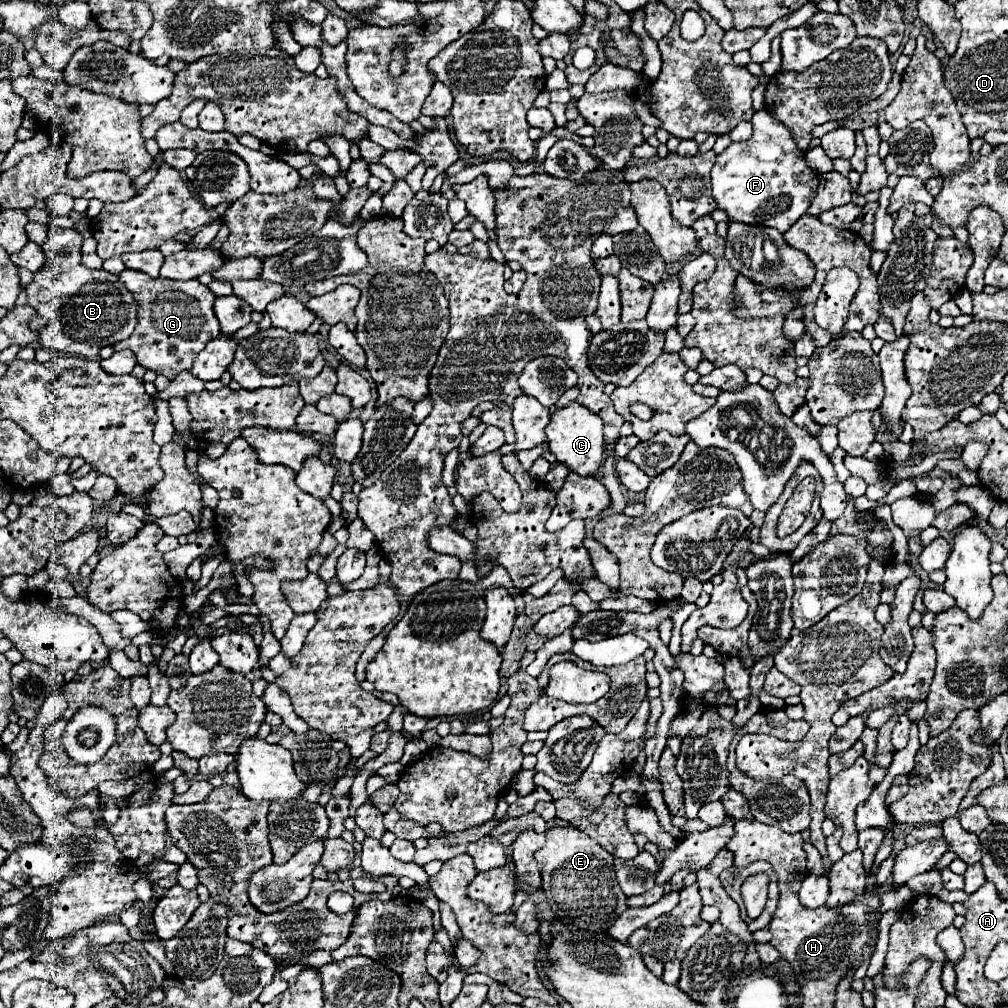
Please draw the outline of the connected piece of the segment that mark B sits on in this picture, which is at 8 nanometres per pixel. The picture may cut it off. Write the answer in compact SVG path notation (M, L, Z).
M50 229L42 247L46 263L34 273L34 281L26 287L26 305L36 311L28 325L38 333L42 347L94 359L102 347L114 345L134 331L136 307L130 291L118 283L116 275L88 269L80 263L80 243L82 237L74 229Z

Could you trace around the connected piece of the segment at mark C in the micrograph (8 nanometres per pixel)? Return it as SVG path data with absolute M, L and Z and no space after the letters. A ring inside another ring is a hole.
M576 401L570 403L564 409L556 409L552 413L552 421L546 427L548 447L556 455L558 463L564 463L572 473L576 475L596 475L604 461L604 433L602 433L604 421L588 411L586 407L578 405Z

